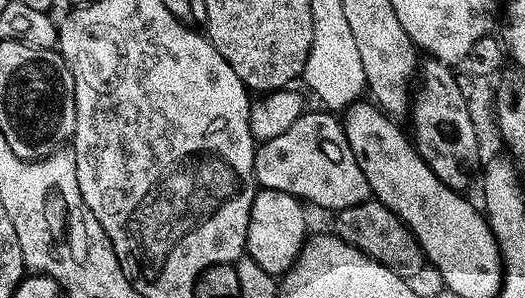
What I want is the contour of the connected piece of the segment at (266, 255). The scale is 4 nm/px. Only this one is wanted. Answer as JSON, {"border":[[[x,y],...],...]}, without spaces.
{"border":[[[263,189],[254,200],[253,210],[250,212],[247,255],[270,276],[283,277],[293,268],[302,252],[310,232],[303,208],[305,209],[300,200],[279,191]]]}

